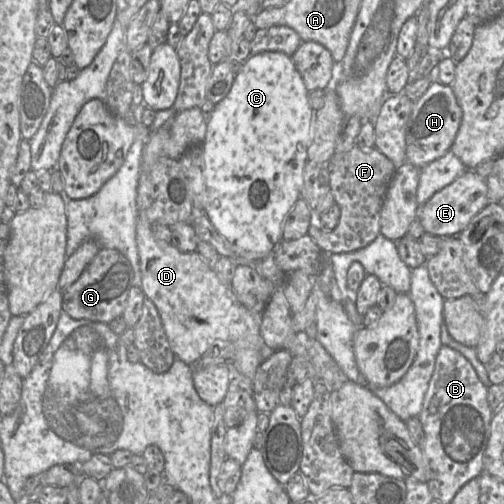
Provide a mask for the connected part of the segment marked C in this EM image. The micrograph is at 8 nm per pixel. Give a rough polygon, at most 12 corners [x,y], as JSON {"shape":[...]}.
{"shape":[[251,54],[202,143],[204,213],[236,264],[282,241],[314,110]]}

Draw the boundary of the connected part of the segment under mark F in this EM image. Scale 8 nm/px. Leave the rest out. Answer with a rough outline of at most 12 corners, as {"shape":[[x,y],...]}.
{"shape":[[375,146],[328,162],[340,207],[333,230],[309,235],[325,255],[353,252],[380,234],[396,171]]}

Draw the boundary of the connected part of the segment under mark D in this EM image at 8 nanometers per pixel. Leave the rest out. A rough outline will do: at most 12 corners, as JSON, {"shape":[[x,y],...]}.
{"shape":[[138,215],[142,291],[175,355],[194,365],[216,340],[253,381],[261,314],[197,251],[157,241]]}

